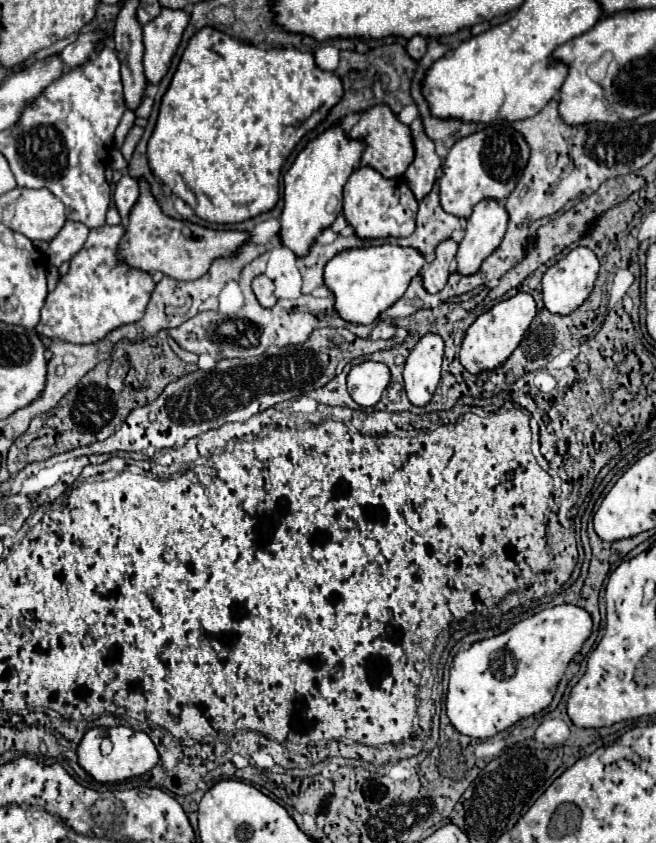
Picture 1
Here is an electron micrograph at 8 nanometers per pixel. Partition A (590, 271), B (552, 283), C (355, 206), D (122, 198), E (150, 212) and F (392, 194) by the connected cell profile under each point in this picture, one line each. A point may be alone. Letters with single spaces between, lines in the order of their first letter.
A B
C F
D
E

